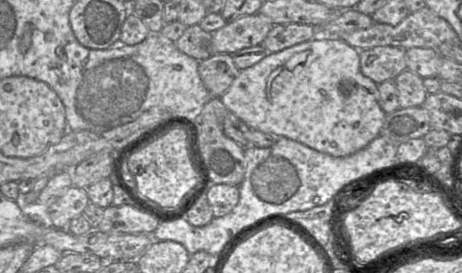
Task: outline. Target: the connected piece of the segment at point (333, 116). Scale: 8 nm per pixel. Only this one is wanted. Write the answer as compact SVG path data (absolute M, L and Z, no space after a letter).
M322 34L281 51L269 52L256 64L240 70L220 99L251 129L284 136L335 157L348 156L366 147L380 135L386 117L379 104L378 84L360 70L359 50L337 36Z

